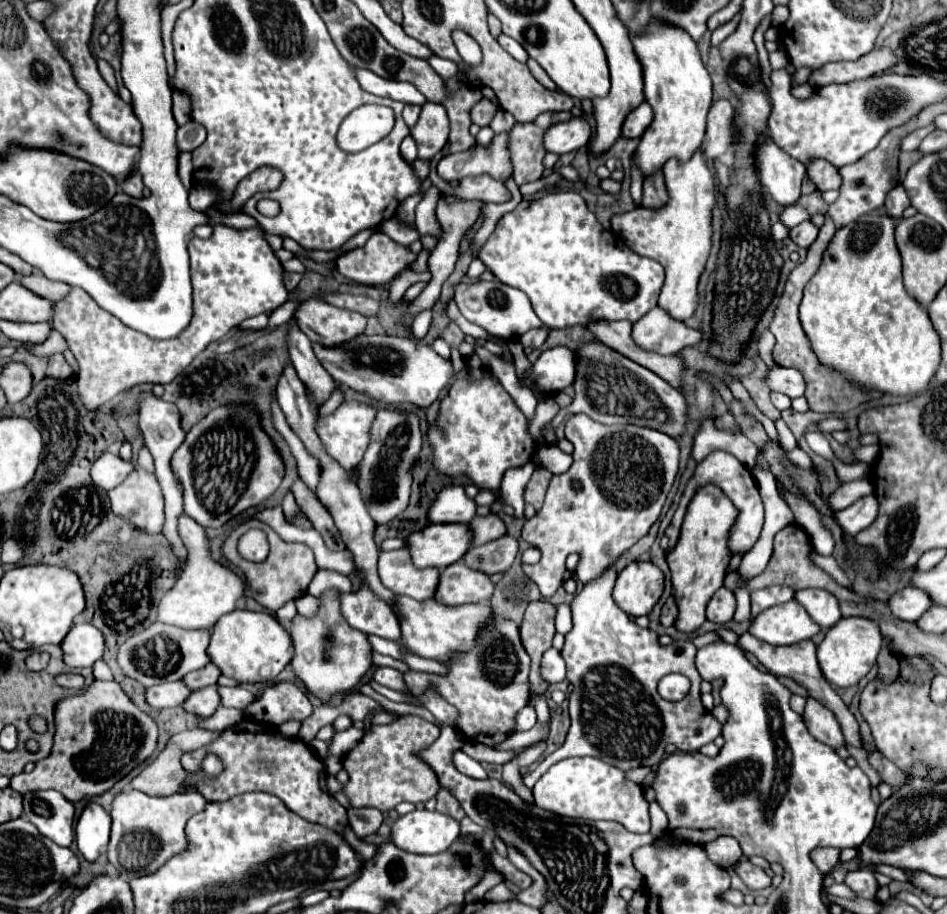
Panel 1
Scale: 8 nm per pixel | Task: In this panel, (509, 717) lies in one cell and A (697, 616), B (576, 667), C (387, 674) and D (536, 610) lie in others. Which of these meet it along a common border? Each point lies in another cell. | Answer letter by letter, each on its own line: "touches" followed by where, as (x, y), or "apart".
A: apart
B: apart
C: touches (405, 684)
D: touches (529, 656)

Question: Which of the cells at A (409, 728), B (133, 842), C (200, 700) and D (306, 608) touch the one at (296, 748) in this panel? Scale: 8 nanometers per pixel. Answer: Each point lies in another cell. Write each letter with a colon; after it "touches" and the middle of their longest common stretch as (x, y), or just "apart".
A: touches (327, 787)
B: touches (202, 795)
C: apart
D: apart

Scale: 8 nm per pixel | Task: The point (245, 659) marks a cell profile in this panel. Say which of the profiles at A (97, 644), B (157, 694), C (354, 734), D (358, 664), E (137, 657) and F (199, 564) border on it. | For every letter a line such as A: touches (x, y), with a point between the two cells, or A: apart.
A: apart
B: apart
C: apart
D: touches (291, 647)
E: touches (207, 647)
F: touches (222, 616)

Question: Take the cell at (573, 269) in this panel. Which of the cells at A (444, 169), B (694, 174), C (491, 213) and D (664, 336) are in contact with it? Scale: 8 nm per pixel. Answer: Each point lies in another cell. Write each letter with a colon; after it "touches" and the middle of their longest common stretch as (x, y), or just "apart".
A: apart
B: touches (643, 256)
C: touches (495, 226)
D: touches (645, 314)

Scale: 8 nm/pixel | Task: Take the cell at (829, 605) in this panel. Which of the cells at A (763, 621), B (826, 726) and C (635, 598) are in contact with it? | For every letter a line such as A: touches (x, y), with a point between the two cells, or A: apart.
A: touches (807, 613)
B: apart
C: apart

